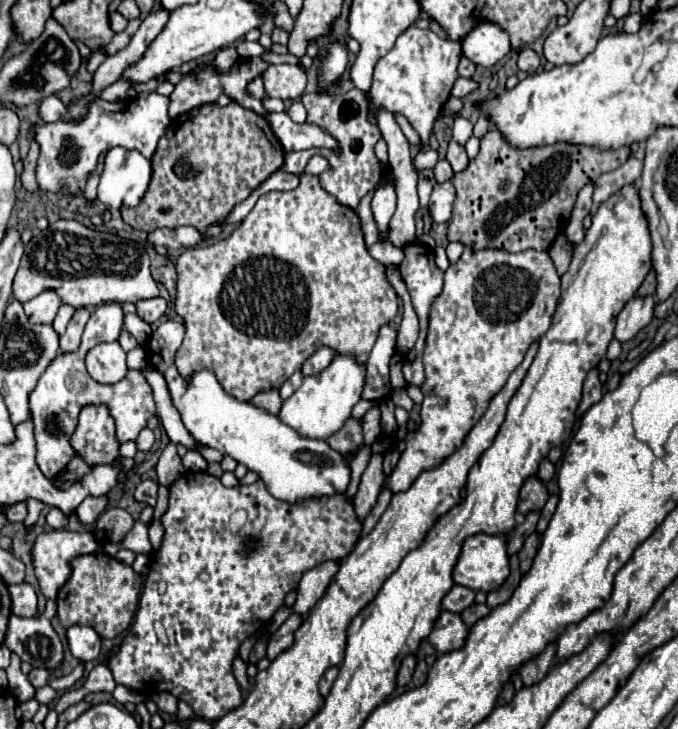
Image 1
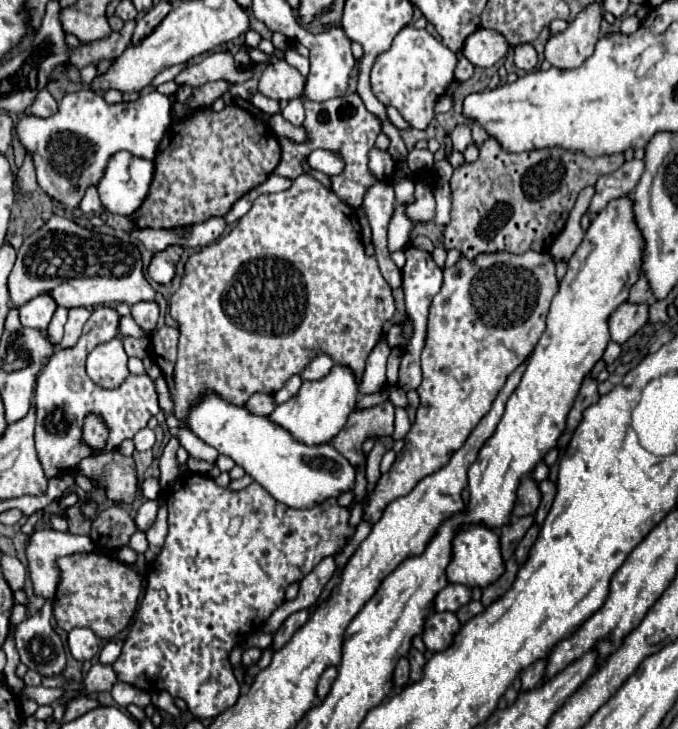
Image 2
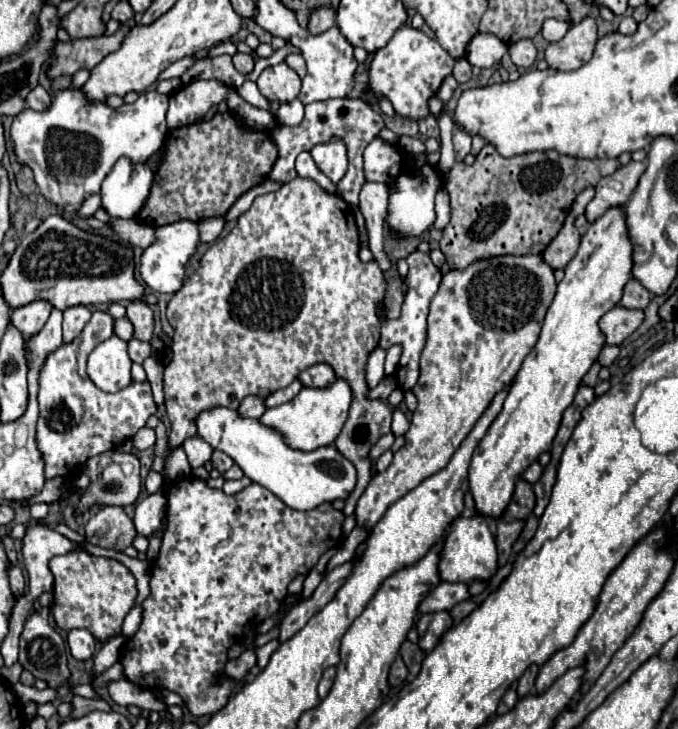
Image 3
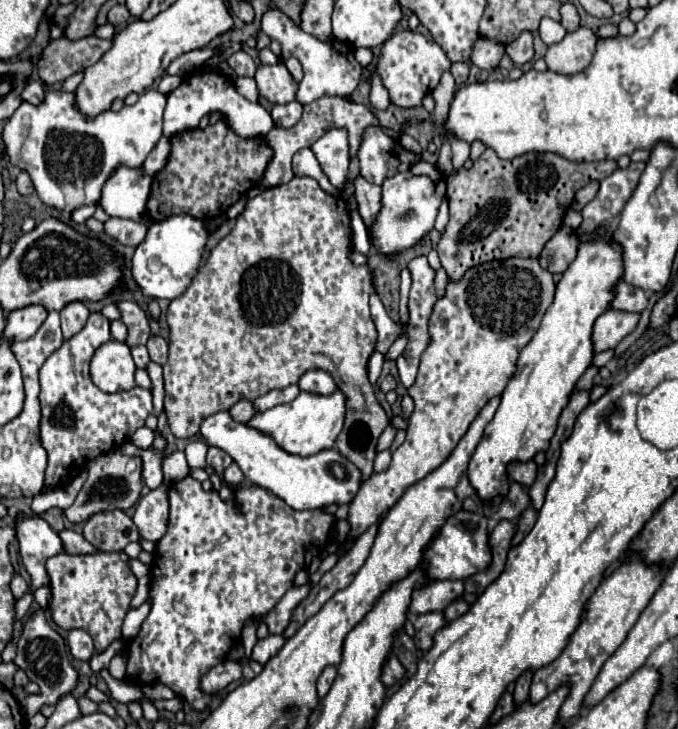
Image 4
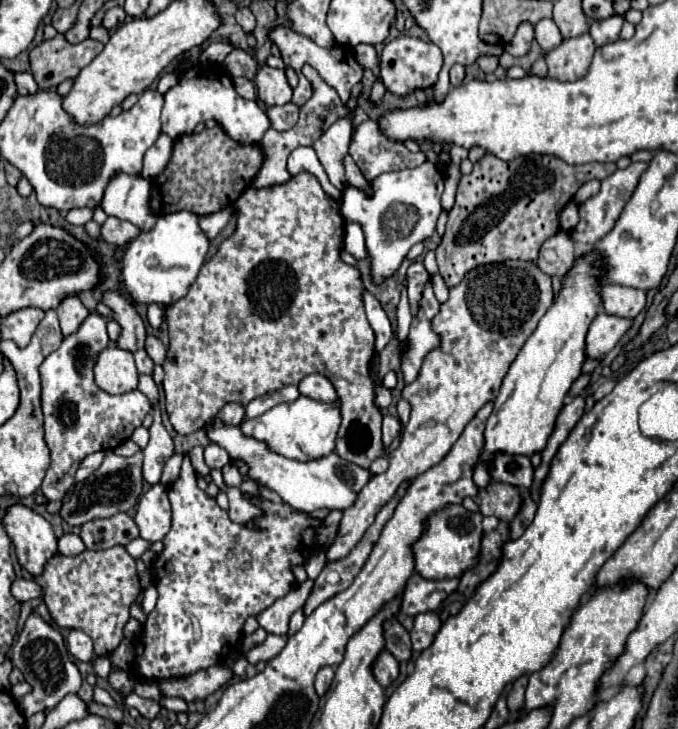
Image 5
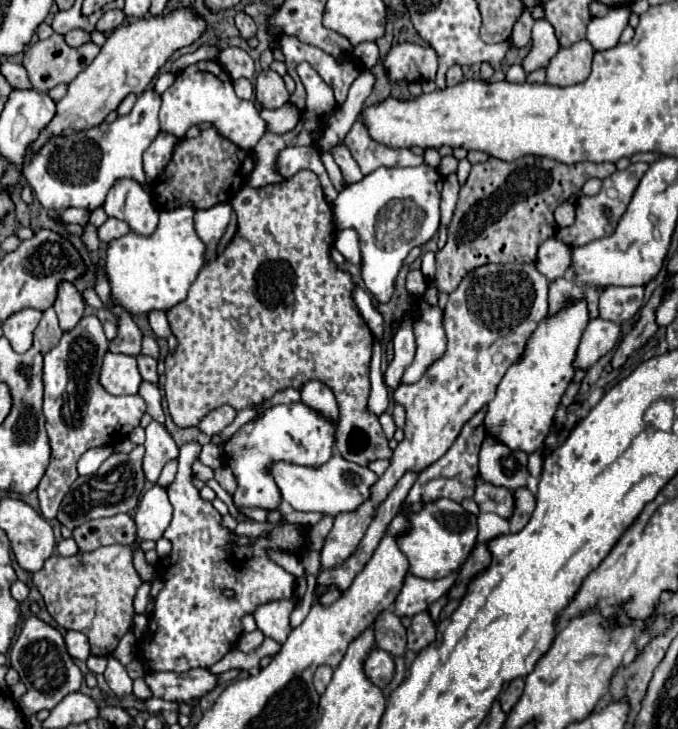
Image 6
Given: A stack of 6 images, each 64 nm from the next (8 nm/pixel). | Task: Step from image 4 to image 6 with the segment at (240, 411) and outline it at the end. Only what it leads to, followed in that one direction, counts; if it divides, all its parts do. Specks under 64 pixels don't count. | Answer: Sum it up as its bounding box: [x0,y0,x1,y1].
[198,404,236,436]

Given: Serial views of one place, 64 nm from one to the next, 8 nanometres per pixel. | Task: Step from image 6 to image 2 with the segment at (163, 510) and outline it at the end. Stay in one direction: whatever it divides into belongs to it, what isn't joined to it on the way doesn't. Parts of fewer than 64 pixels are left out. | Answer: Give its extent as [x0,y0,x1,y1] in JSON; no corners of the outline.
[136,500,158,530]

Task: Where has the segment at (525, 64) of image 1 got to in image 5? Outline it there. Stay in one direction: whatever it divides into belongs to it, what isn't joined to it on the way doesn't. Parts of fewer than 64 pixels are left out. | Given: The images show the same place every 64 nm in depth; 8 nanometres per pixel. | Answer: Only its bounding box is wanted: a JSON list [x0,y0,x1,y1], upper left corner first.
[504,24,534,58]

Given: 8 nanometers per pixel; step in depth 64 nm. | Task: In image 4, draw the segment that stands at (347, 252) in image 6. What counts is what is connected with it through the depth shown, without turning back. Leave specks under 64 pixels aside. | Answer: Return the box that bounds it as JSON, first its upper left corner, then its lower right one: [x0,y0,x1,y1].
[352,210,370,254]

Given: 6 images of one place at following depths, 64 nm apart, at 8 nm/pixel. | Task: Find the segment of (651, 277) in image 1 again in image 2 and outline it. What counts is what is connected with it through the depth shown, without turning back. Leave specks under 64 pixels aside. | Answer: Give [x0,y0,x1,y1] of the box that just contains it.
[628,276,654,302]

